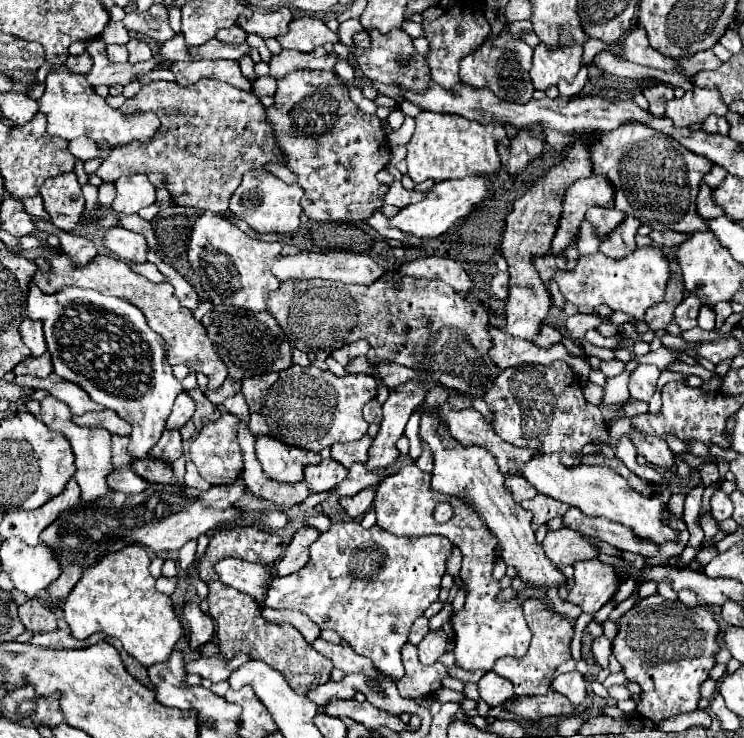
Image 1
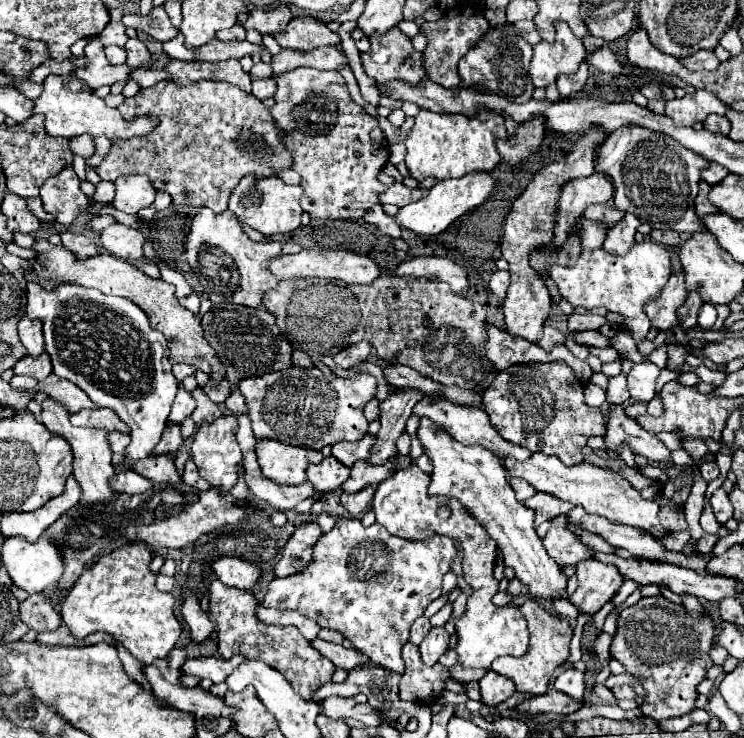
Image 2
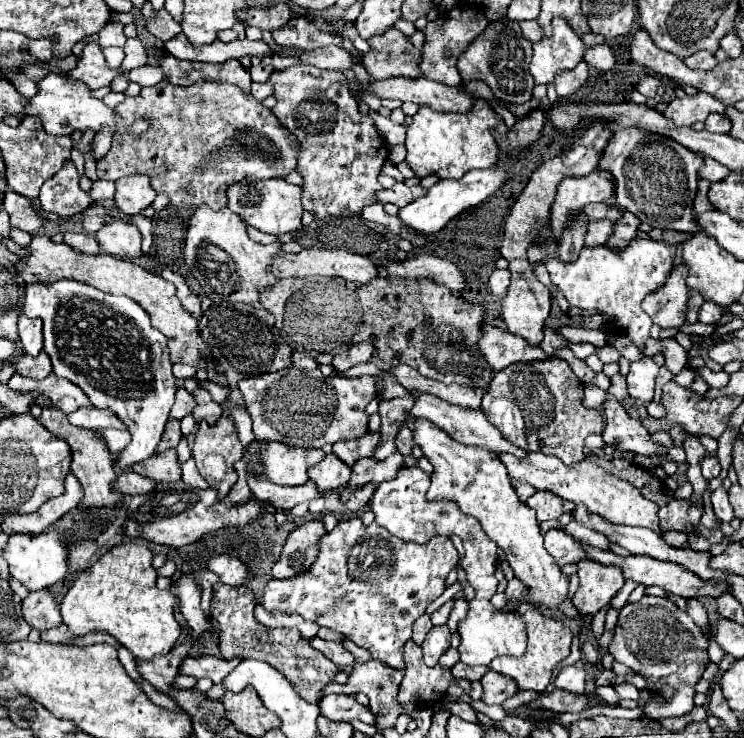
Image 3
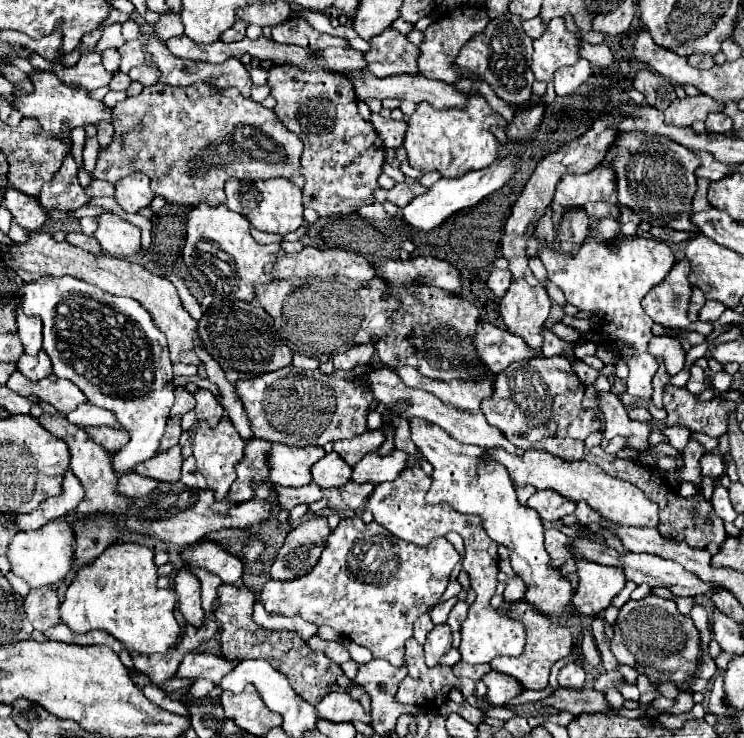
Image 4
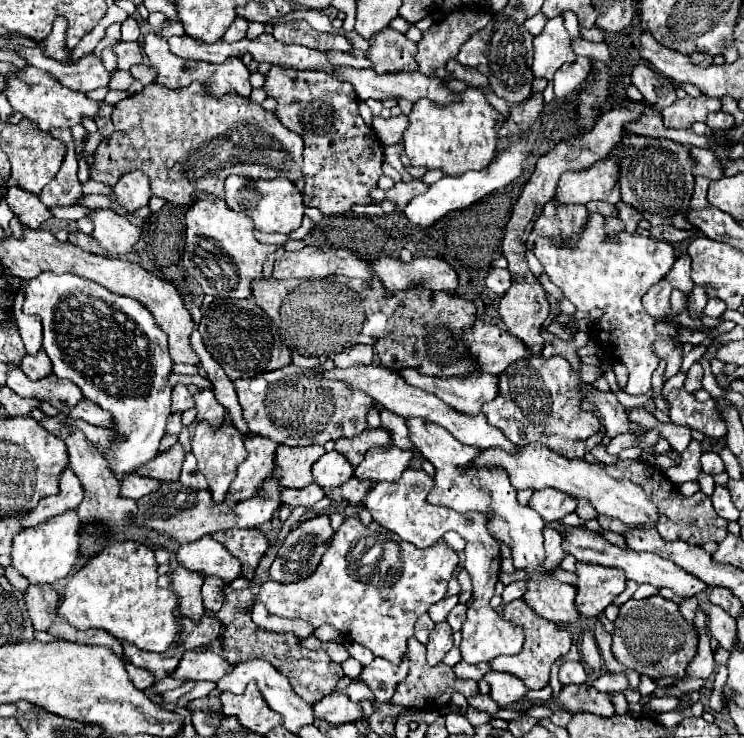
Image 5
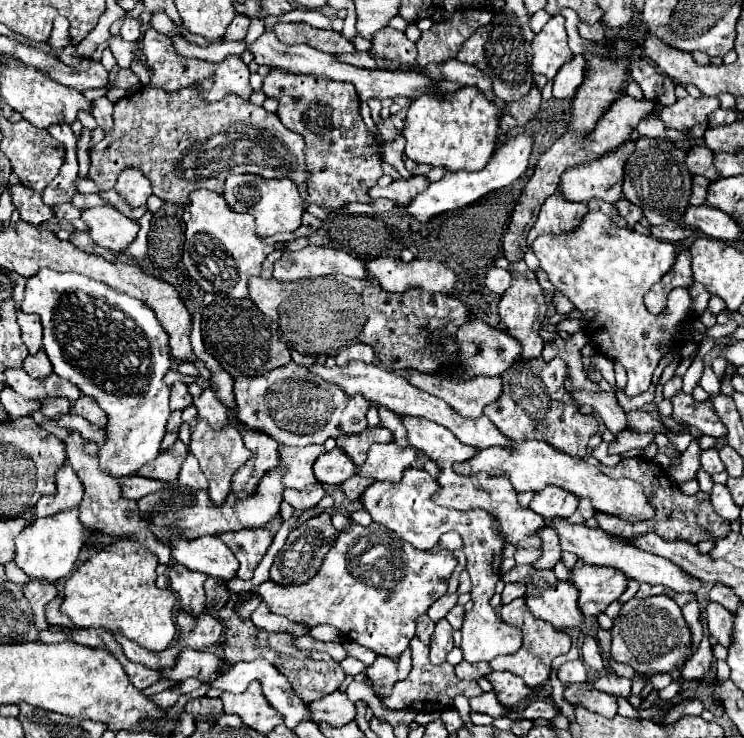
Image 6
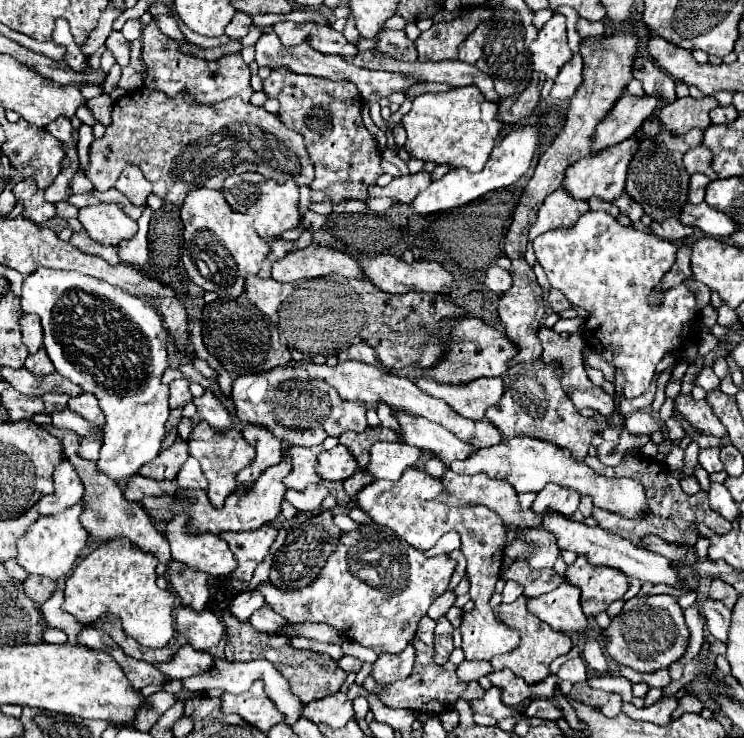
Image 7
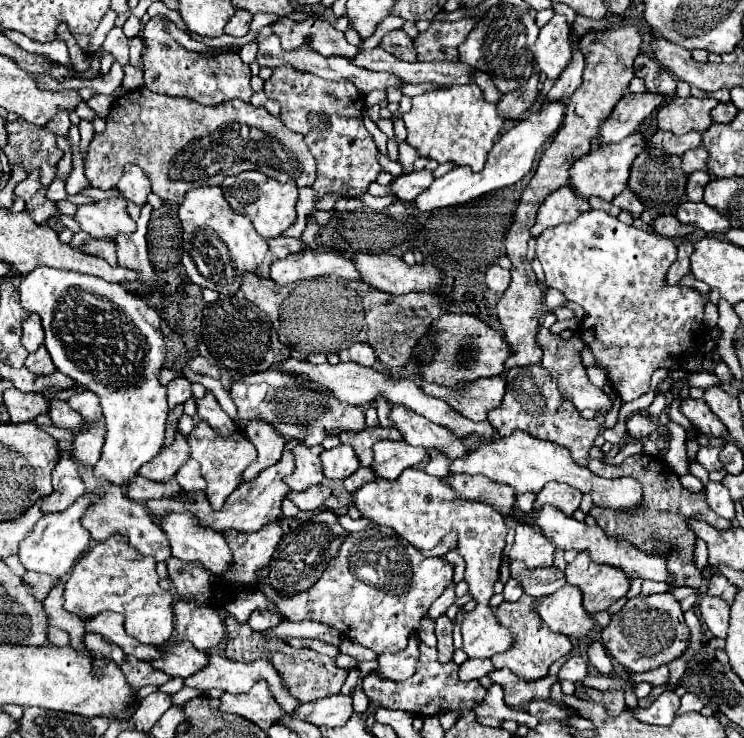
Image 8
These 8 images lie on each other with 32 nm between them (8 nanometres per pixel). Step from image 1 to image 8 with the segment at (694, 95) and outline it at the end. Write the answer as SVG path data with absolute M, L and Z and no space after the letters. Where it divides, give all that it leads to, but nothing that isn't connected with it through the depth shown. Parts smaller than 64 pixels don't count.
M674 96L668 104L664 104L658 110L658 128L660 130L668 130L676 136L680 134L688 134L690 130L696 132L706 132L706 128L710 128L712 124L712 116L710 110L718 104L718 100L714 98L680 98Z

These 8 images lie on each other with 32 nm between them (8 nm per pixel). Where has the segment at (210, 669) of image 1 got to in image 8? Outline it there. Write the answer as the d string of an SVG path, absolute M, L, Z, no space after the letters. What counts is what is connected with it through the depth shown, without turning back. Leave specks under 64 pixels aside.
M166 642L158 650L162 652L162 658L150 660L150 664L170 676L188 678L208 662L206 654L196 650L190 642Z

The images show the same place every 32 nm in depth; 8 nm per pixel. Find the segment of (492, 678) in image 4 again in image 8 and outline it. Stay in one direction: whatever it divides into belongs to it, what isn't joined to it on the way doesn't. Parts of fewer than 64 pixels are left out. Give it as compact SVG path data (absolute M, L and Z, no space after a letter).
M508 668L494 670L490 678L504 688L504 700L508 706L522 706L532 700L548 700L550 686L556 682L556 676L544 676L542 680L522 680L520 676L514 676Z

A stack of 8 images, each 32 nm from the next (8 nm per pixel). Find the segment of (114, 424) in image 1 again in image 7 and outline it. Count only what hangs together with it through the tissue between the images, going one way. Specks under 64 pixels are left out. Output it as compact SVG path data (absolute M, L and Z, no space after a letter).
M82 392L78 396L72 396L68 406L70 406L72 412L80 414L84 420L88 420L92 424L100 424L100 426L104 424L104 414L102 414L102 410L98 406L98 398L96 396L90 396L88 392Z

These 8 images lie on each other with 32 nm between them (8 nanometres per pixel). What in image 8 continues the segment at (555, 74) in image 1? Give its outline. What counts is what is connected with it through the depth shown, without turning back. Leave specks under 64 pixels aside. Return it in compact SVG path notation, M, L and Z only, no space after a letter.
M552 18L542 30L538 40L532 44L536 58L536 68L544 72L550 80L556 80L572 60L570 52L570 26L564 18Z

